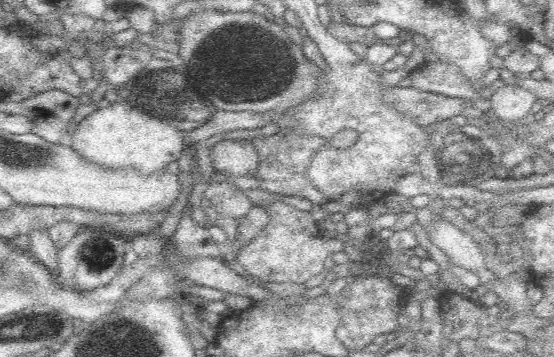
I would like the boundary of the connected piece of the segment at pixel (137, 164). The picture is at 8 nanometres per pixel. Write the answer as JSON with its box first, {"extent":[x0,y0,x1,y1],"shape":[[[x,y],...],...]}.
{"extent":[68,101,186,174],"shape":[[[118,101],[106,108],[98,108],[82,119],[68,140],[76,153],[84,159],[94,161],[104,169],[136,168],[140,174],[175,166],[175,162],[186,151],[185,132],[169,124],[166,118],[160,118],[142,112],[142,110]]]}

